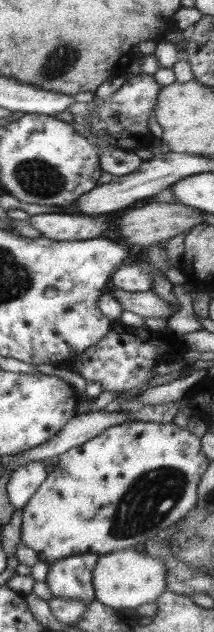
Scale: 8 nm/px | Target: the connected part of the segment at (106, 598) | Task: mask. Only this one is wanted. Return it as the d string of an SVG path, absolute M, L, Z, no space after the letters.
M126 548L100 555L91 575L94 599L112 610L133 610L141 604L155 603L166 590L166 569L158 558Z

